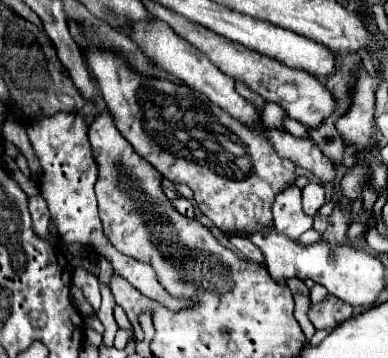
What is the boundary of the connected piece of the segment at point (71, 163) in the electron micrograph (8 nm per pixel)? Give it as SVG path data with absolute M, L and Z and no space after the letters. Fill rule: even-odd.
M75 113L45 115L45 117L37 119L35 123L27 125L25 131L27 131L31 147L43 167L39 191L41 191L43 199L47 201L51 221L53 221L59 237L63 239L63 243L93 247L93 251L99 257L105 257L111 263L111 267L117 275L123 275L125 279L133 281L133 285L147 297L157 299L159 303L167 303L171 309L185 307L187 305L185 301L177 301L165 293L165 289L159 285L159 281L155 279L155 273L149 265L143 265L143 263L135 261L133 257L125 257L113 245L109 245L109 239L105 237L103 227L101 227L101 219L97 215L97 199L95 199L95 191L93 191L93 185L97 179L97 165L91 157L91 145L87 139L87 125L83 121L83 117L79 117Z

